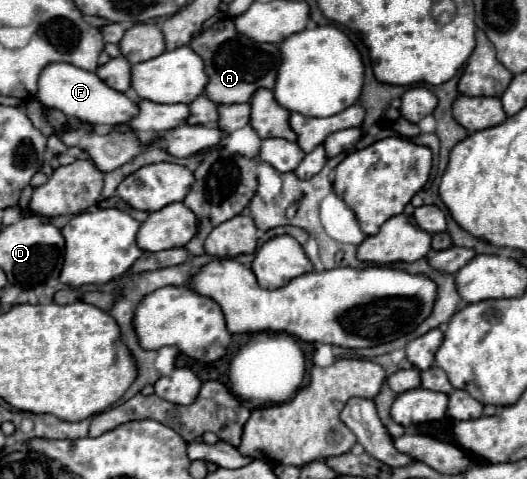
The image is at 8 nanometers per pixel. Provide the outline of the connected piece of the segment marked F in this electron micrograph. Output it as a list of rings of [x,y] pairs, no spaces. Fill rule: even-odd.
[[[49,63],[39,75],[35,99],[49,109],[59,109],[67,117],[89,125],[121,125],[137,115],[137,103],[125,93],[107,87],[95,73],[79,69],[71,63]]]

